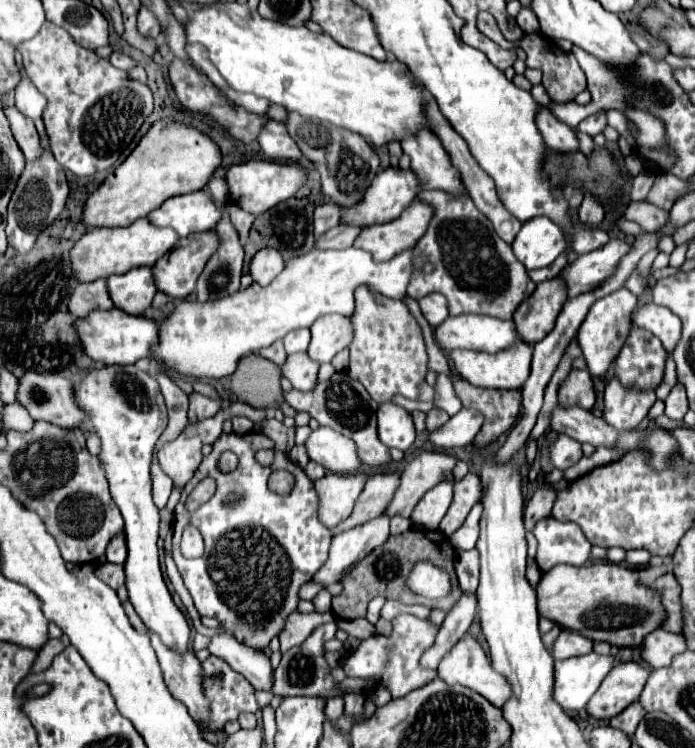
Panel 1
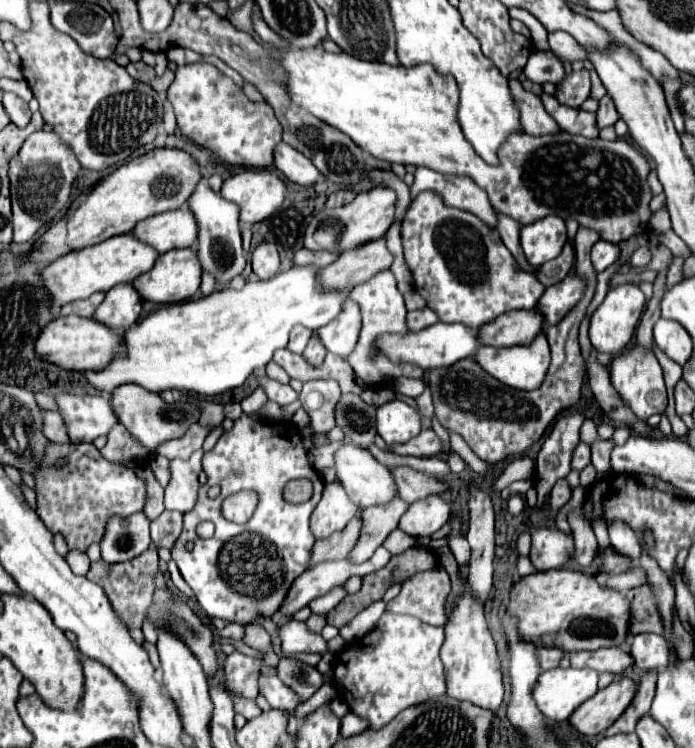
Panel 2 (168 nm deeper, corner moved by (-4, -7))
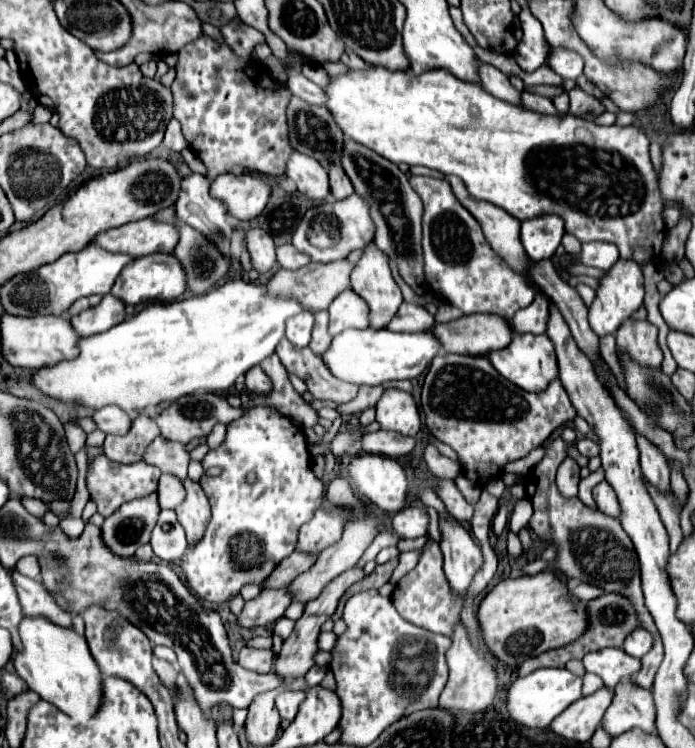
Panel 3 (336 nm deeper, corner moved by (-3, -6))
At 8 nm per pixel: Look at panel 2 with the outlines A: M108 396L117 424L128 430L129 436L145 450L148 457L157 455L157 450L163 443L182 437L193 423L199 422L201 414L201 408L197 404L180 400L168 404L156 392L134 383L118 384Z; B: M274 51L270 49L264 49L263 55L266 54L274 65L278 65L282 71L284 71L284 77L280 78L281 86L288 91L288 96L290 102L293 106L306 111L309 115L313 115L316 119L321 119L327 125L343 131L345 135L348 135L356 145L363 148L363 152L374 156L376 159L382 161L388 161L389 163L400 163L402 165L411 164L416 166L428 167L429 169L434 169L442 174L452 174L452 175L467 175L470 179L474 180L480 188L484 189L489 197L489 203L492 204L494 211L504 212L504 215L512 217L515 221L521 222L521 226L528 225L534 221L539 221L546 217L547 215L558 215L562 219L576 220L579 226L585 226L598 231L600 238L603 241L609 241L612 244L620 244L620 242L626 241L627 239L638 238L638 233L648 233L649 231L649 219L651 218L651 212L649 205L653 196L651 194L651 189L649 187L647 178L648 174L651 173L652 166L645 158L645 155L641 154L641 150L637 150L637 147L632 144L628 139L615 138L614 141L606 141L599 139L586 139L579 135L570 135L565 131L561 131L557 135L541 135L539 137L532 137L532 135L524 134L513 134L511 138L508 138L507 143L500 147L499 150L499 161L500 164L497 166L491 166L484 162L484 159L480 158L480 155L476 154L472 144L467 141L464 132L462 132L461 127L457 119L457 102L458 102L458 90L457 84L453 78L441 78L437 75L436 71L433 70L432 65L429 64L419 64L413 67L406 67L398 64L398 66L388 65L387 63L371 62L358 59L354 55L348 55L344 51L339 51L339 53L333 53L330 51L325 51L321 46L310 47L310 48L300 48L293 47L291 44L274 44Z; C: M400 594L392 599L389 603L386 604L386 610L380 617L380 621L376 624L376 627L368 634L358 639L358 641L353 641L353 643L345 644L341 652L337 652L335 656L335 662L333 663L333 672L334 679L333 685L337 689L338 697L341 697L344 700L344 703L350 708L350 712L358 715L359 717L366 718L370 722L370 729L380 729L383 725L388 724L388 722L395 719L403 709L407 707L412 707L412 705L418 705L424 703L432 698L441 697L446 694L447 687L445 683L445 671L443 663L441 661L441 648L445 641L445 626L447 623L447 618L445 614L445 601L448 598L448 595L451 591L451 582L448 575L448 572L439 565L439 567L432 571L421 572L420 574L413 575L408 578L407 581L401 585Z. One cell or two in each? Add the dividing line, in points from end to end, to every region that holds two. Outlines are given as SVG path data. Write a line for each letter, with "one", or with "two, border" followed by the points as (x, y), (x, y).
A: one
B: one
C: two, border (385, 612), (410, 614), (428, 624), (444, 626)

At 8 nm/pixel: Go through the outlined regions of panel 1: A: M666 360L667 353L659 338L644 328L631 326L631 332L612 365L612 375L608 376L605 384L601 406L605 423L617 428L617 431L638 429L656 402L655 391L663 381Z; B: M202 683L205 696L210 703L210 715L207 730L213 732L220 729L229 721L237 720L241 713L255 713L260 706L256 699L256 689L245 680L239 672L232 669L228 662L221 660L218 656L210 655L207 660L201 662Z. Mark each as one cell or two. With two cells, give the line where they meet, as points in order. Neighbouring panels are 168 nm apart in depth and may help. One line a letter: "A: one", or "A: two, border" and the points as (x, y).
A: two, border (611, 375), (614, 375), (625, 386), (654, 391)
B: one

